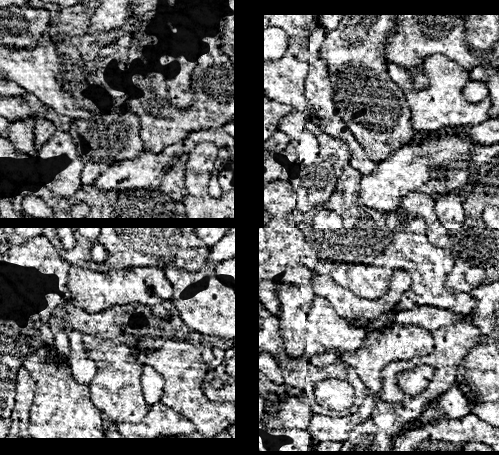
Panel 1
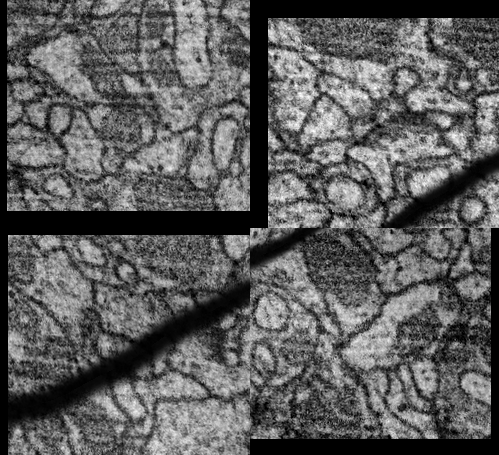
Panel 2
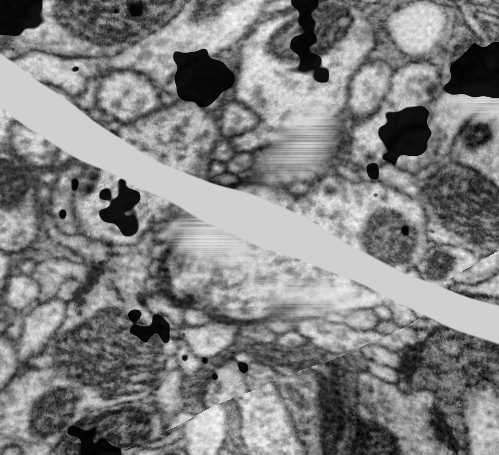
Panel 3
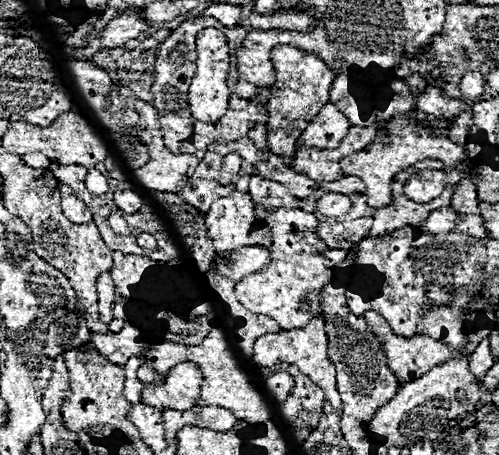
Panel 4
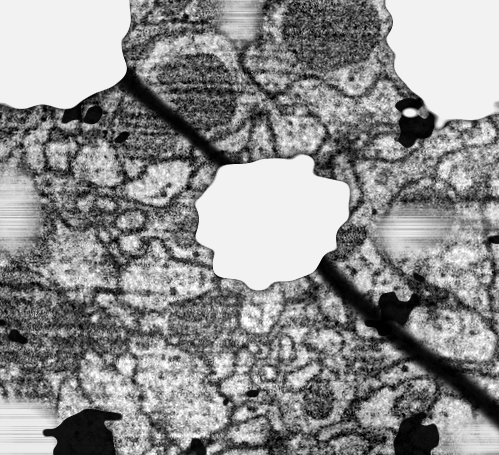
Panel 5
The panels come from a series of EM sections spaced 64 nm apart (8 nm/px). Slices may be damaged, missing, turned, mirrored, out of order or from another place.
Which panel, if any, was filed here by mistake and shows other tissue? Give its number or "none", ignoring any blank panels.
3

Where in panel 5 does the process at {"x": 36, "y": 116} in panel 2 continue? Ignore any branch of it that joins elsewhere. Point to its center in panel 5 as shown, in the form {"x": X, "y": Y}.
{"x": 59, "y": 152}

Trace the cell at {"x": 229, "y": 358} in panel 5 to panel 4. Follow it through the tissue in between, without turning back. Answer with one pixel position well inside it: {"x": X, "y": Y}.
{"x": 179, "y": 392}

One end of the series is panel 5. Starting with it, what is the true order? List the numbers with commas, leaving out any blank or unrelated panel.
5, 1, 2, 4

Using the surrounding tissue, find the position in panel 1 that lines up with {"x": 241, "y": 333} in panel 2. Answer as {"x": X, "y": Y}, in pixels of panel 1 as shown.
{"x": 228, "y": 369}

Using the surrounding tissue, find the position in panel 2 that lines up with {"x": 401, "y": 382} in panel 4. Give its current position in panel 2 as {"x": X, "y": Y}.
{"x": 389, "y": 297}

